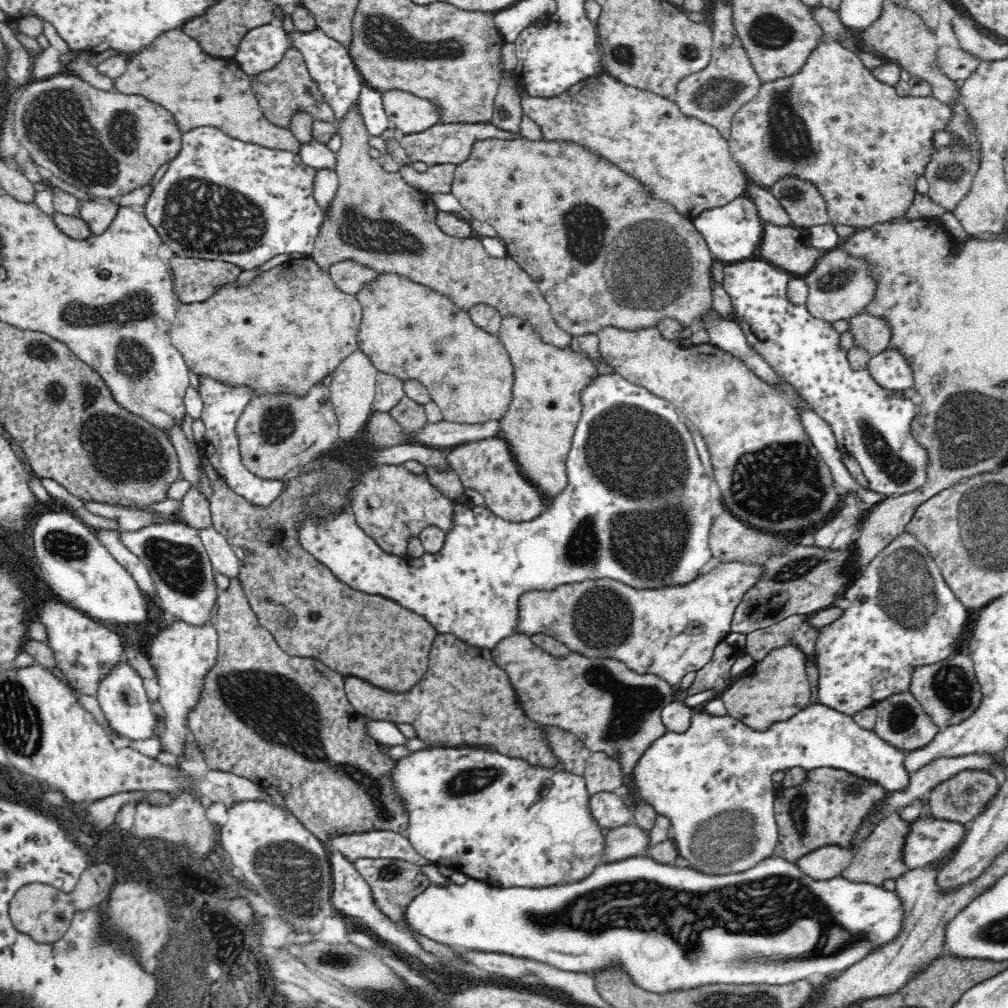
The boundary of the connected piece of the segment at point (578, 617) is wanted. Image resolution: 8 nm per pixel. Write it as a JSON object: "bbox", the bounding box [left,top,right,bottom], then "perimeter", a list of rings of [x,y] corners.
{"bbox":[517,562,765,688],"perimeter":[[[730,562],[721,563],[714,570],[685,585],[638,590],[615,580],[596,578],[586,580],[586,584],[574,584],[574,588],[558,587],[558,592],[530,591],[530,596],[522,600],[517,629],[526,635],[550,635],[563,642],[571,651],[587,657],[614,657],[638,674],[656,675],[671,687],[677,688],[688,672],[698,672],[708,666],[716,648],[733,631],[730,624],[733,623],[738,604],[764,576],[765,569],[758,562]]]}

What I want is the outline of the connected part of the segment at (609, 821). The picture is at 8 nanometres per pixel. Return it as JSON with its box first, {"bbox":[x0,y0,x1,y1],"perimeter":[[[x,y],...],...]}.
{"bbox":[589,792,634,828],"perimeter":[[[599,792],[589,798],[593,817],[602,828],[634,824],[634,815],[621,792]]]}

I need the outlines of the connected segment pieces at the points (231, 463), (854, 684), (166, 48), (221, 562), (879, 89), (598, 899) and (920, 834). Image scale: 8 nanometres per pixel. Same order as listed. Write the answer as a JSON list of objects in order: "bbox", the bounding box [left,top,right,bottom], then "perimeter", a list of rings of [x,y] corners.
[{"bbox":[198,375,285,507],"perimeter":[[[200,375],[198,390],[204,405],[201,419],[206,425],[206,436],[202,440],[202,451],[207,457],[207,462],[215,468],[216,474],[227,484],[228,490],[260,507],[272,504],[285,491],[284,481],[262,479],[254,475],[242,463],[240,447],[238,447],[237,421],[241,418],[246,405],[256,396],[254,389],[246,385],[227,385],[209,376]]]},{"bbox":[817,532,968,717],"perimeter":[[[904,532],[900,536],[897,536],[876,559],[862,567],[860,574],[854,579],[854,582],[850,584],[849,591],[846,592],[844,598],[851,602],[851,606],[844,609],[842,616],[840,616],[836,622],[818,628],[818,631],[821,632],[817,642],[817,667],[821,671],[821,676],[818,680],[818,698],[820,703],[833,708],[835,711],[853,717],[863,708],[872,707],[875,703],[889,696],[908,692],[910,688],[911,672],[917,666],[934,664],[934,662],[944,660],[944,658],[950,658],[952,654],[965,650],[966,644],[960,644],[960,640],[962,640],[962,634],[966,632],[966,627],[964,626],[968,624],[968,609],[962,604],[961,600],[958,600],[958,597],[952,592],[949,585],[946,584],[939,567],[935,564],[933,556],[930,556],[930,552],[927,551],[927,548],[924,547],[914,535],[910,534],[910,532]]]},{"bbox":[114,28,301,155],"perimeter":[[[174,28],[173,31],[162,34],[148,50],[131,56],[126,65],[126,72],[115,78],[114,83],[115,90],[118,92],[145,96],[146,99],[161,104],[173,113],[182,134],[193,128],[216,127],[231,139],[257,144],[259,147],[290,151],[298,155],[301,142],[292,134],[292,131],[287,130],[286,127],[276,126],[264,118],[263,111],[252,91],[251,79],[248,74],[240,70],[236,61],[214,58],[206,54],[196,40],[186,36],[182,28]]]},{"bbox":[197,526,241,579],"perimeter":[[[213,526],[197,530],[206,547],[210,562],[216,573],[225,574],[229,579],[238,576],[241,567],[233,546]]]},{"bbox":[728,39,951,229],"perimeter":[[[824,39],[815,45],[815,49],[810,53],[810,56],[807,56],[806,62],[799,69],[798,73],[763,83],[758,95],[750,100],[749,103],[740,107],[740,110],[732,119],[731,138],[728,140],[728,143],[732,156],[740,164],[749,182],[754,182],[768,189],[771,184],[774,184],[775,181],[786,175],[794,175],[813,181],[824,194],[826,208],[829,211],[829,220],[832,223],[864,229],[874,226],[874,224],[900,218],[907,211],[913,196],[917,192],[916,179],[923,176],[927,162],[938,148],[933,143],[933,134],[936,131],[942,131],[950,119],[951,110],[948,104],[936,100],[932,95],[926,97],[898,95],[894,87],[883,84],[883,82],[872,76],[871,71],[862,63],[861,57],[857,55],[854,49],[846,48],[840,42],[836,43],[835,41]]]},{"bbox":[402,854,904,994],"perimeter":[[[644,854],[640,856],[632,856],[630,858],[624,858],[624,860],[619,860],[613,863],[604,862],[600,867],[597,867],[592,875],[589,876],[588,879],[581,880],[580,883],[572,883],[569,886],[560,886],[560,887],[546,887],[539,890],[538,888],[520,888],[520,887],[512,887],[506,888],[503,890],[502,888],[494,888],[488,886],[486,883],[483,883],[481,880],[476,879],[468,879],[465,884],[456,885],[450,878],[445,877],[448,880],[448,884],[446,886],[439,886],[430,882],[430,887],[426,888],[422,894],[417,894],[416,898],[410,902],[408,907],[406,908],[406,912],[404,913],[404,917],[406,918],[406,926],[402,926],[404,929],[407,929],[409,925],[412,927],[412,930],[422,933],[422,935],[430,938],[436,943],[442,943],[451,947],[454,947],[458,953],[462,953],[463,951],[480,951],[487,952],[488,954],[498,954],[498,955],[508,955],[515,956],[516,959],[528,959],[531,962],[547,964],[548,967],[558,968],[559,971],[571,972],[571,974],[586,974],[592,975],[596,974],[596,972],[602,972],[602,970],[623,970],[629,977],[630,980],[640,988],[656,994],[666,994],[666,992],[674,992],[674,990],[692,990],[692,988],[700,988],[700,986],[708,986],[708,984],[768,984],[771,986],[777,985],[785,985],[792,984],[792,982],[796,982],[796,980],[810,980],[810,982],[814,982],[814,984],[818,984],[818,982],[827,983],[829,980],[834,980],[840,976],[840,973],[843,970],[846,970],[849,966],[856,964],[859,960],[862,960],[869,952],[872,952],[875,948],[878,948],[879,945],[886,944],[886,941],[892,940],[902,928],[902,919],[904,907],[902,907],[902,901],[900,901],[899,896],[895,893],[895,891],[888,891],[881,886],[874,886],[873,884],[866,883],[855,883],[854,881],[849,881],[848,879],[838,876],[831,877],[828,880],[814,880],[812,877],[804,874],[802,869],[796,864],[788,862],[783,858],[775,856],[775,858],[771,857],[766,858],[766,860],[762,860],[757,867],[752,867],[751,869],[745,870],[744,872],[740,872],[740,874],[724,874],[724,876],[708,876],[708,874],[702,874],[702,872],[698,872],[698,870],[692,870],[692,868],[682,868],[680,864],[678,867],[670,866],[668,864],[660,864],[658,861],[655,861],[653,858],[645,856]]]},{"bbox":[902,815,966,870],"perimeter":[[[929,815],[924,819],[914,820],[908,839],[905,841],[905,850],[902,852],[905,865],[910,870],[936,865],[943,859],[953,856],[965,837],[966,828],[958,822],[938,820]]]}]

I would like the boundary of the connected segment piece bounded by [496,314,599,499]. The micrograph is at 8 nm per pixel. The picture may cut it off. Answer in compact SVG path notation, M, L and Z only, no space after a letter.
M506 316L502 320L499 332L496 334L504 345L506 355L514 366L513 399L510 408L500 422L502 426L501 438L507 441L514 451L514 458L518 466L526 472L526 476L546 493L546 498L553 499L562 492L567 485L566 460L572 448L573 437L582 416L581 395L584 390L598 376L598 372L589 358L574 352L572 348L556 348L547 342L524 317Z

